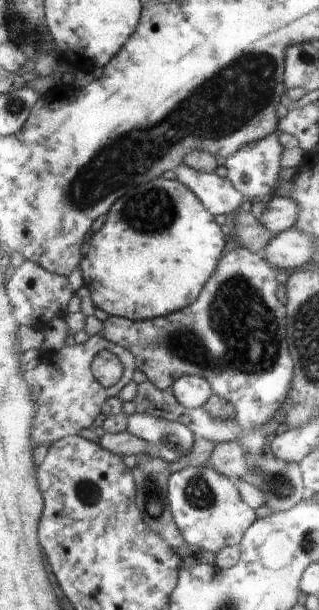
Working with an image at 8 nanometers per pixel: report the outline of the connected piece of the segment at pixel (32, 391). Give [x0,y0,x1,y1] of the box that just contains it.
[23,335,133,451]

